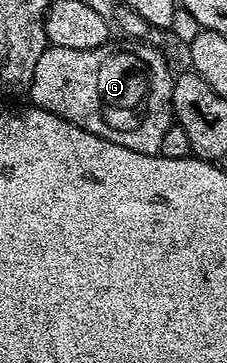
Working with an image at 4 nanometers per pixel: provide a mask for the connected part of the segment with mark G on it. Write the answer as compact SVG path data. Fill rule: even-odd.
M134 43L131 49L112 44L86 50L50 45L36 59L28 97L37 108L92 135L137 153L157 154L160 139L172 123L174 77L149 43Z

